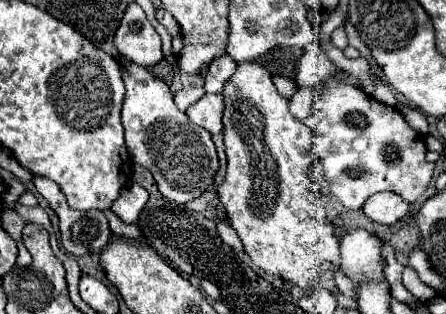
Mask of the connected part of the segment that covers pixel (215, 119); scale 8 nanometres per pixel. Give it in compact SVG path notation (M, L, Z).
M204 95L196 101L188 111L192 123L208 129L212 135L222 133L222 113L224 113L224 97L222 95Z

